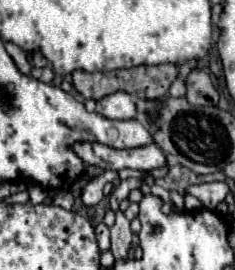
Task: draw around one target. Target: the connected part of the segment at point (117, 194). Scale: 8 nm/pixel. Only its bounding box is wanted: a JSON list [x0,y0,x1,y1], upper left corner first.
[110,179,140,213]

